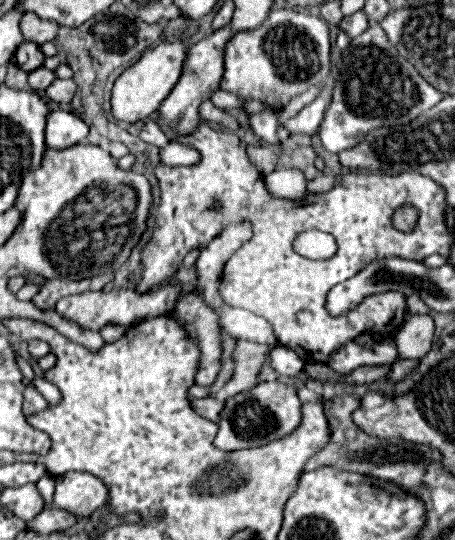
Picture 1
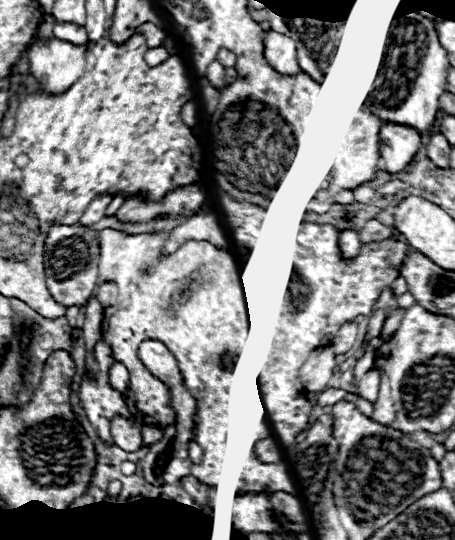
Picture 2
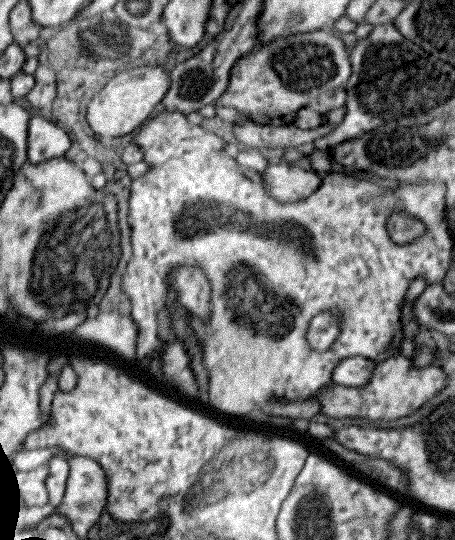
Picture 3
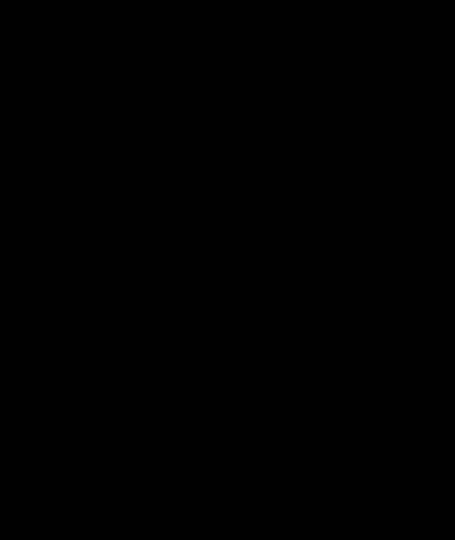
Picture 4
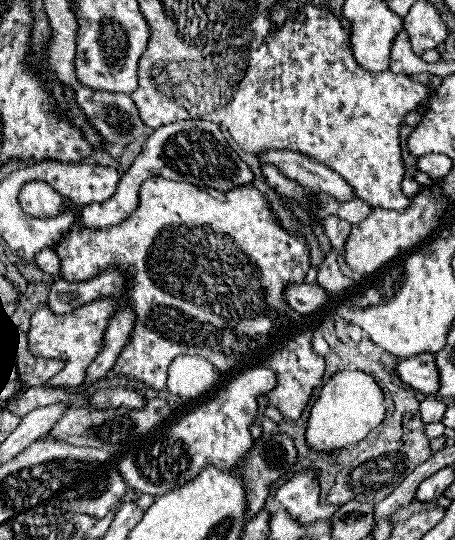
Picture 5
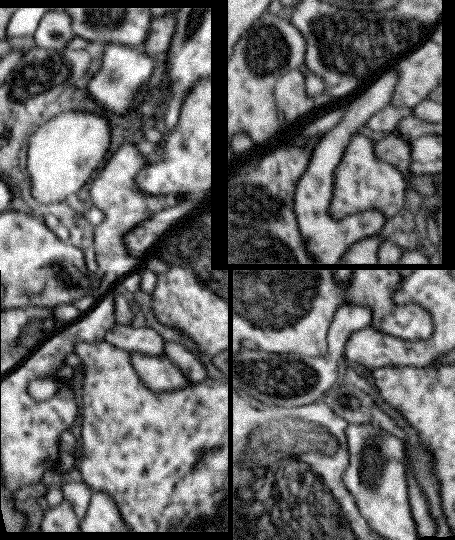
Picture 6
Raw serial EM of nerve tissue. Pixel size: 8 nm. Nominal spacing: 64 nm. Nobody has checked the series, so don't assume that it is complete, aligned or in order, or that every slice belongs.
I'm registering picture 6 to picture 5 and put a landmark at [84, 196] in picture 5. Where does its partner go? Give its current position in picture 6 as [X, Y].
[375, 332]

